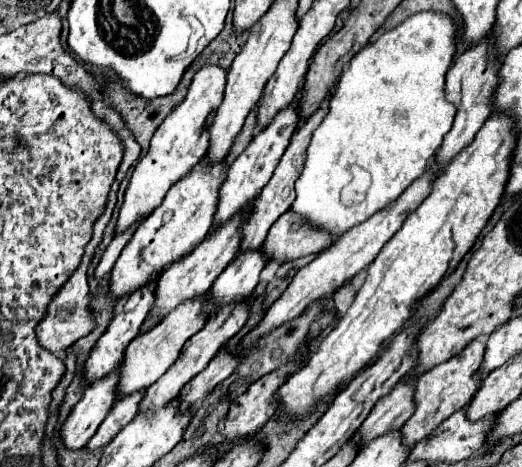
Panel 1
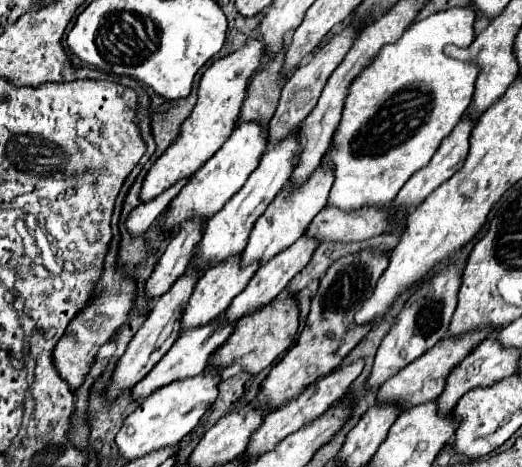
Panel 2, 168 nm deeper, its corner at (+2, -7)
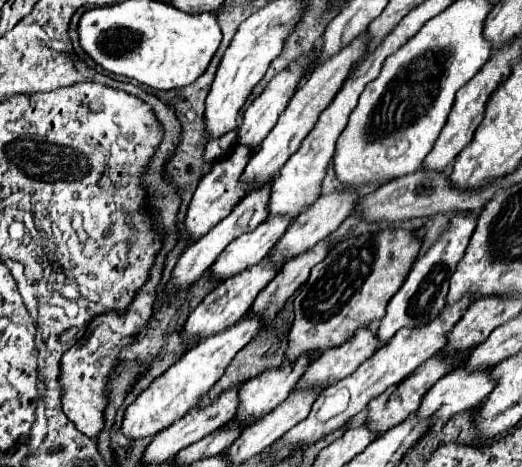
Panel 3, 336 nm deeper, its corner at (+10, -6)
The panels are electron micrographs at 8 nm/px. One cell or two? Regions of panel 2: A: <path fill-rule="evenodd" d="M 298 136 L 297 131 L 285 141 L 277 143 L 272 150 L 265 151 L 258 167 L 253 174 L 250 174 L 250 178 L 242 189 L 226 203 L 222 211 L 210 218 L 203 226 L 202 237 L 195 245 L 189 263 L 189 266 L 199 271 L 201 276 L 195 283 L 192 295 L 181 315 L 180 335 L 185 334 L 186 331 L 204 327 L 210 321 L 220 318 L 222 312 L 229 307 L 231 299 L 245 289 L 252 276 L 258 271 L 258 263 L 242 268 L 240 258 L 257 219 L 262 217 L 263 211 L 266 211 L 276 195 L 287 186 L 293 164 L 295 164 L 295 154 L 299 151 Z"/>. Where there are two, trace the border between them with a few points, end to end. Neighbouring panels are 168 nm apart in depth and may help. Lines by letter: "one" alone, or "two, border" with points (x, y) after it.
A: two, border (239, 258), (237, 256), (231, 257), (224, 262), (212, 266), (201, 274)

